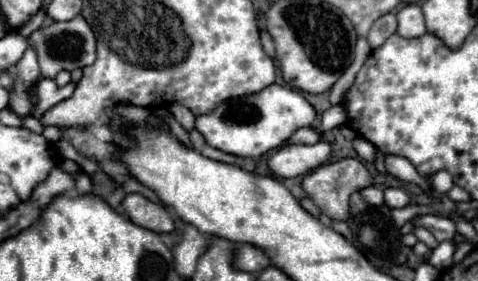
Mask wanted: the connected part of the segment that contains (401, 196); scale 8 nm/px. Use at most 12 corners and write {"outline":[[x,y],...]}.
{"outline":[[384,189],[384,203],[390,209],[400,209],[410,203],[402,189]]}

